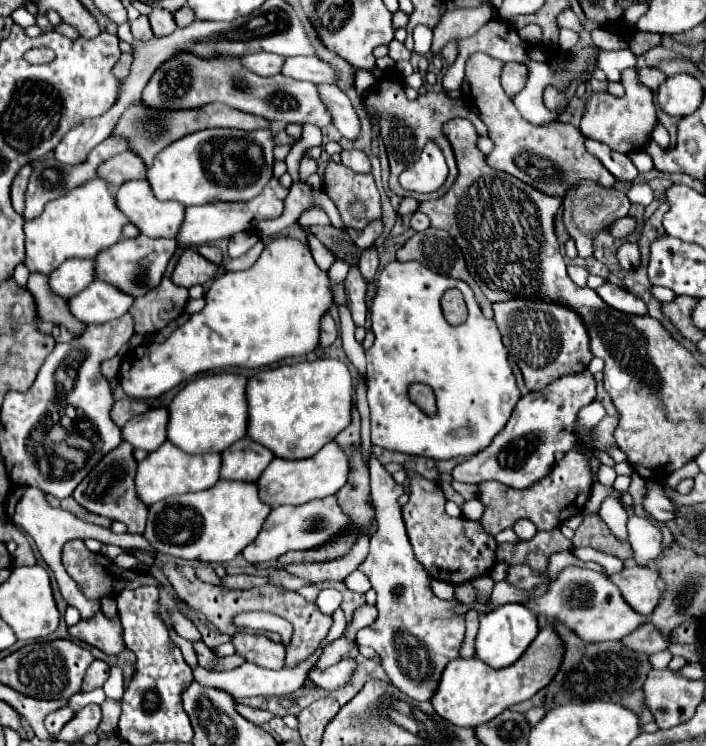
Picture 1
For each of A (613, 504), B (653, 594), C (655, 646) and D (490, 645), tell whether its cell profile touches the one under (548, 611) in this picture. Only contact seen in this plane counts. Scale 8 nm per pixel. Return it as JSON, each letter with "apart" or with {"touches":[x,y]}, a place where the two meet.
{"A":"apart","B":{"touches":[625,600]},"C":{"touches":[635,628]},"D":{"touches":[530,609]}}

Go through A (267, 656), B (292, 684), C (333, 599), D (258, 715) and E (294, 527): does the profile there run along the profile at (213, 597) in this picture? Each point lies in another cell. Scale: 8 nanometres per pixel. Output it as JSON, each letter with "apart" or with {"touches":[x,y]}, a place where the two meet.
{"A":{"touches":[246,631]},"B":{"touches":[304,659]},"C":{"touches":[320,610]},"D":"apart","E":"apart"}

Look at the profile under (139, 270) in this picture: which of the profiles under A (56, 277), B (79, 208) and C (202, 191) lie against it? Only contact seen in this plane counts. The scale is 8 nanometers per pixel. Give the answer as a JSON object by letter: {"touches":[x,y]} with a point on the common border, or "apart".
{"A":{"touches":[95,268]},"B":{"touches":[107,248]},"C":"apart"}

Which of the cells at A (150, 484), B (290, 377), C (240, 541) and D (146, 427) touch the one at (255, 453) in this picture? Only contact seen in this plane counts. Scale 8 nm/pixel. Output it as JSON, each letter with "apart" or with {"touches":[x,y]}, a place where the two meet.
{"A":{"touches":[221,465]},"B":{"touches":[262,444]},"C":{"touches":[237,480]},"D":"apart"}

